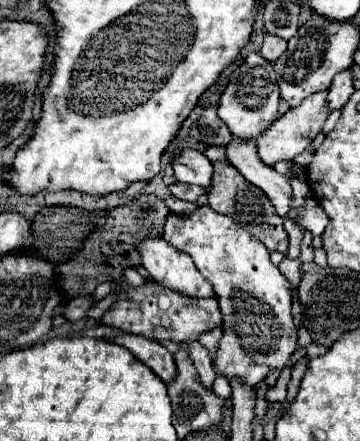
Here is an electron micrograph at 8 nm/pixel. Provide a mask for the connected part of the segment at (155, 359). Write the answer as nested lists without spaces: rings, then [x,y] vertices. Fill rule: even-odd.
[[[123,334],[119,338],[105,338],[113,344],[119,344],[119,346],[125,346],[127,350],[131,350],[131,354],[143,362],[147,368],[151,368],[161,380],[169,382],[173,376],[175,376],[175,362],[173,362],[173,356],[171,352],[161,346],[159,342],[153,342],[145,336],[133,336],[133,334]]]

